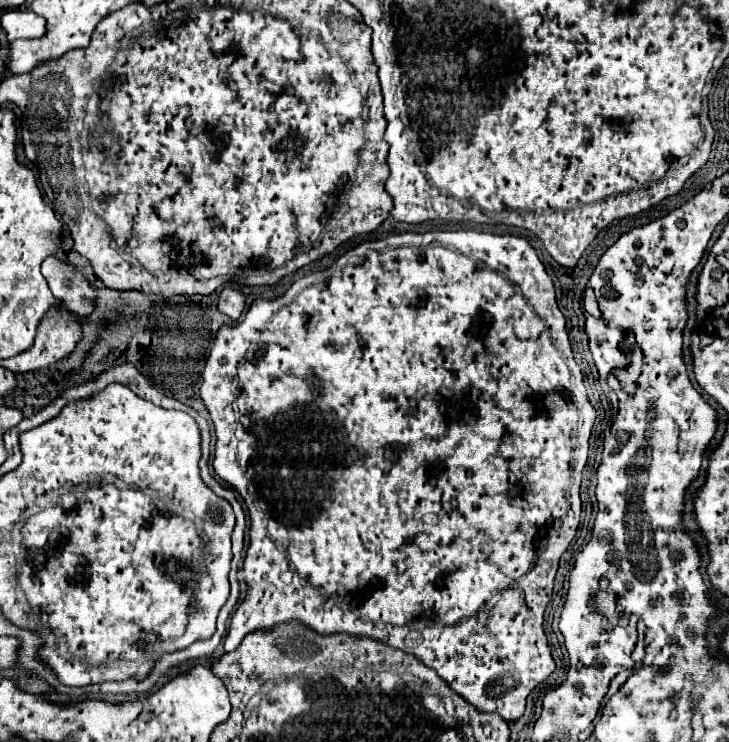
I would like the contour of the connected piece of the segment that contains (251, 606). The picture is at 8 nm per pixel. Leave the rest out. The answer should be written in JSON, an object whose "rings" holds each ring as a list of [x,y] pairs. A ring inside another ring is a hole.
{"rings":[[[430,231],[424,235],[414,235],[422,237],[416,241],[416,245],[400,245],[400,247],[376,247],[372,249],[368,241],[356,245],[354,249],[346,251],[342,257],[336,259],[336,263],[330,269],[314,271],[312,275],[306,275],[298,281],[292,283],[292,287],[276,299],[256,299],[250,309],[246,311],[242,323],[236,327],[220,327],[214,347],[210,351],[210,357],[206,361],[206,369],[202,373],[202,387],[200,387],[200,397],[210,411],[210,417],[214,421],[214,431],[216,431],[216,457],[214,457],[214,471],[220,479],[230,483],[246,501],[248,513],[250,513],[250,545],[246,551],[244,559],[244,581],[248,583],[248,593],[244,601],[238,605],[236,615],[230,621],[230,629],[224,641],[226,651],[234,651],[242,639],[248,633],[254,631],[272,631],[274,625],[280,623],[290,623],[290,621],[300,621],[304,627],[310,627],[312,631],[320,635],[334,635],[334,633],[348,633],[352,637],[370,637],[376,641],[382,641],[394,649],[402,649],[406,653],[412,653],[418,661],[422,661],[426,667],[434,669],[452,691],[462,695],[470,705],[476,707],[476,711],[482,713],[498,713],[504,721],[516,721],[524,713],[526,697],[530,691],[542,683],[552,671],[554,671],[554,659],[548,647],[548,639],[544,633],[544,611],[552,595],[552,585],[554,585],[554,575],[558,571],[558,561],[570,541],[576,535],[578,527],[578,517],[580,517],[580,479],[582,479],[582,469],[588,459],[588,439],[592,431],[592,423],[596,417],[596,409],[590,405],[586,397],[586,387],[582,379],[582,371],[578,363],[574,361],[572,349],[570,349],[570,339],[566,333],[566,319],[558,309],[556,303],[556,291],[550,275],[546,273],[544,265],[540,263],[534,247],[516,235],[494,235],[494,233],[480,233],[480,231]],[[262,525],[266,537],[272,537],[272,541],[256,541],[256,529]]]}

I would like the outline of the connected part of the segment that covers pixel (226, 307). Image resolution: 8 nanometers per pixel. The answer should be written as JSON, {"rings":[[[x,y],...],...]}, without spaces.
{"rings":[[[226,287],[222,289],[220,293],[220,299],[218,299],[218,309],[228,315],[230,319],[238,319],[244,311],[244,293],[240,289],[232,289],[232,287]]]}

